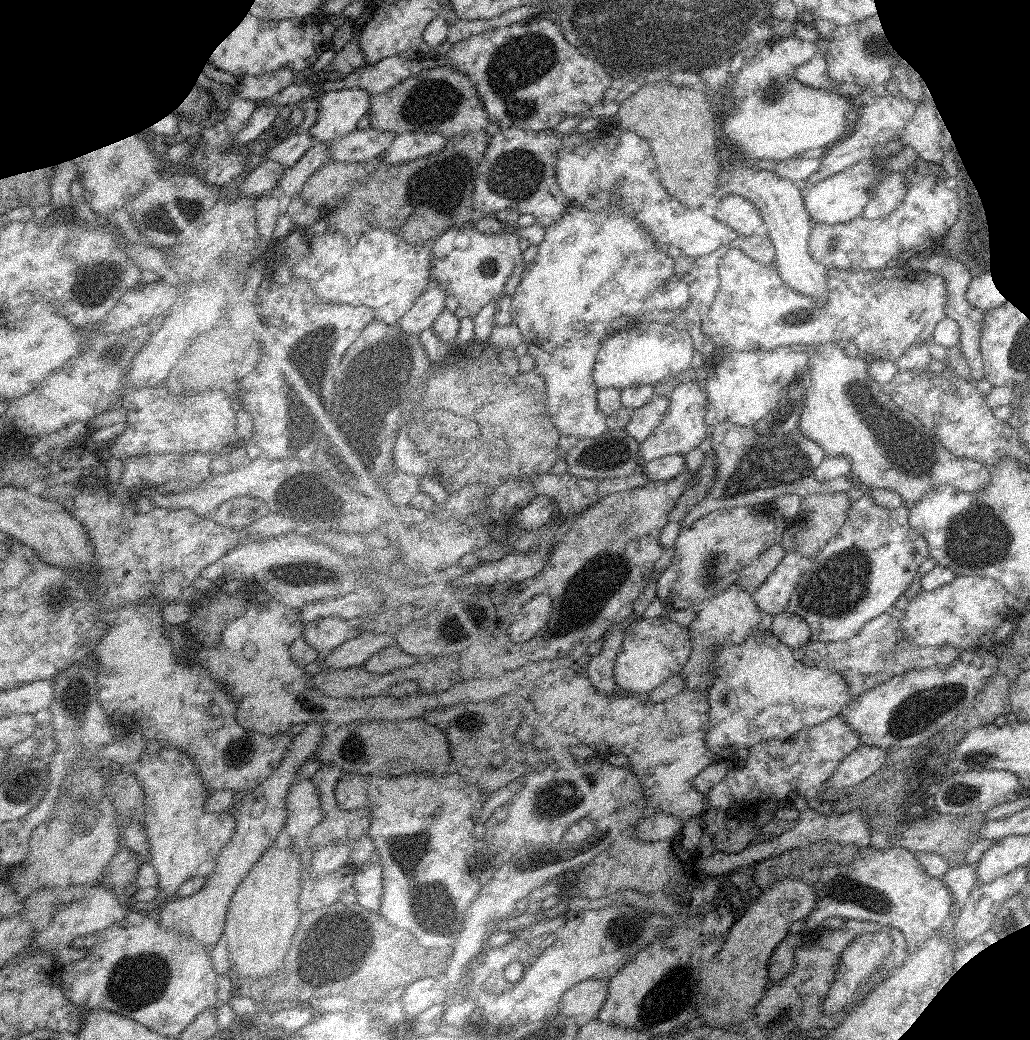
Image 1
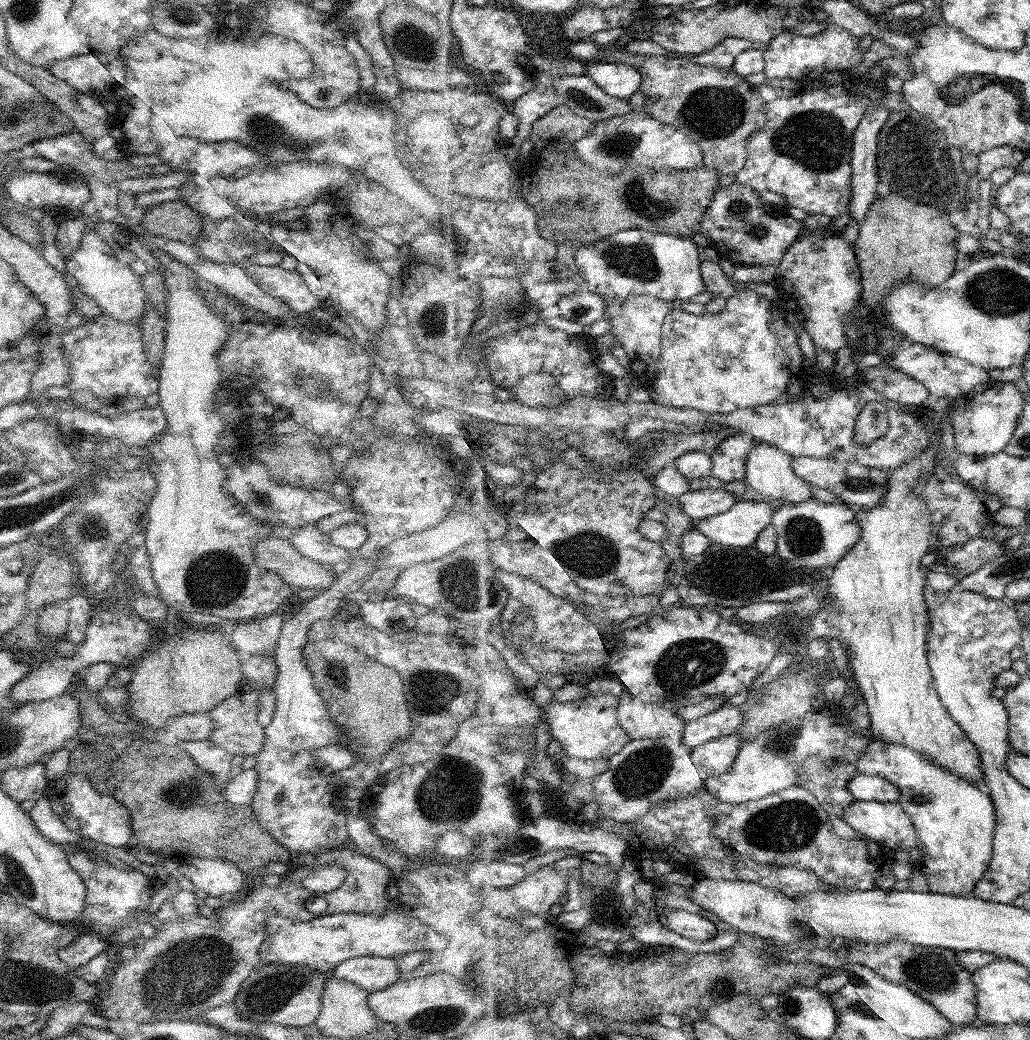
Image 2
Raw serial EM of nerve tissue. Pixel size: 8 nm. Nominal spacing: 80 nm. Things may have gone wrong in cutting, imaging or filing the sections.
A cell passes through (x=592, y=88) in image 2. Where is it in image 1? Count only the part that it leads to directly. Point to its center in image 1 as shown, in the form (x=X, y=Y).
(x=363, y=144)

